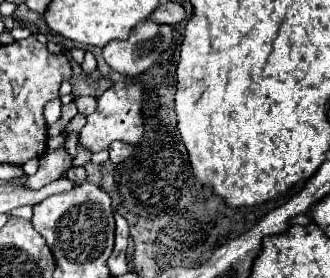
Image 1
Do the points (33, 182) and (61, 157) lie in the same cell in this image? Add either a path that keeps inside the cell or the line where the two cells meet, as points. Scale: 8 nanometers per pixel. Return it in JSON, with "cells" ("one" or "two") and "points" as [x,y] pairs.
{"cells":"one","points":[[48,172]]}

